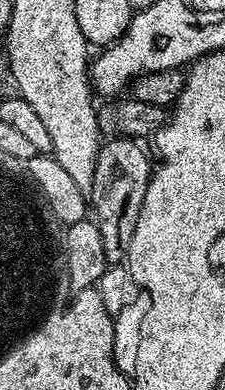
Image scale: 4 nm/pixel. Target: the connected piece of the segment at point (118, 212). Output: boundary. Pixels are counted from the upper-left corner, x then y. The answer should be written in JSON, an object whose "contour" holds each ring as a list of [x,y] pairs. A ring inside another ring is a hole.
{"contour":[[[106,138],[97,154],[93,188],[87,192],[91,200],[91,215],[103,237],[103,253],[107,253],[110,265],[124,264],[128,260],[139,209],[143,209],[143,197],[147,197],[151,162],[141,147],[144,146],[136,139]]]}

